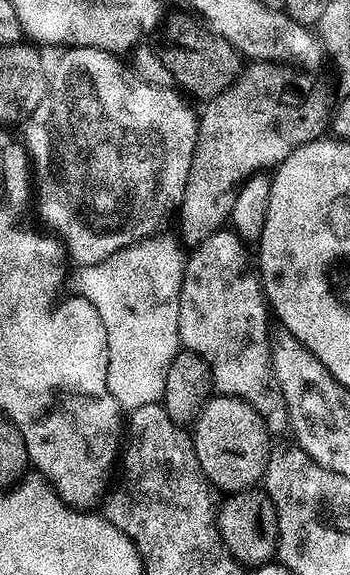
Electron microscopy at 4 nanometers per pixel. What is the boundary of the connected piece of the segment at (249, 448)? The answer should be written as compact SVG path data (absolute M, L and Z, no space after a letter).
M214 394L197 414L191 434L199 465L218 492L247 491L256 488L264 480L271 436L263 425L263 417L259 417L259 413L255 413L247 401L230 395Z

